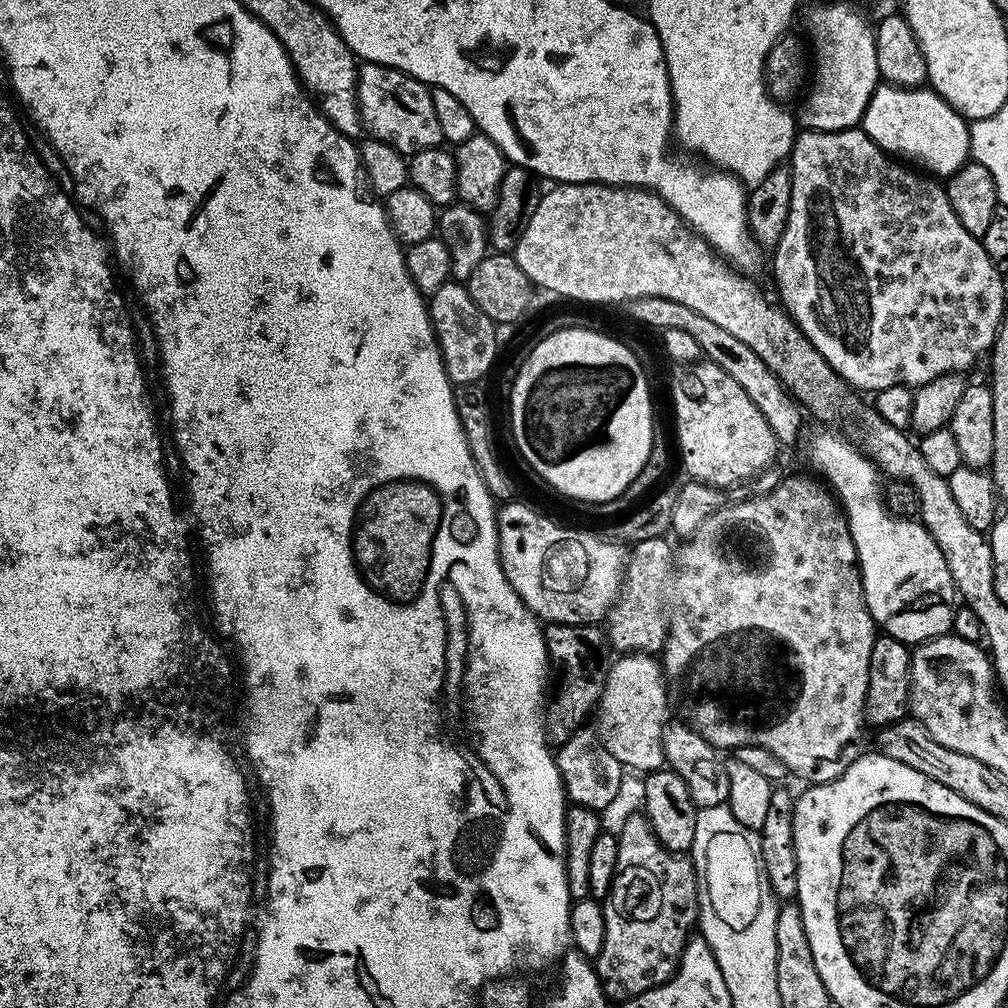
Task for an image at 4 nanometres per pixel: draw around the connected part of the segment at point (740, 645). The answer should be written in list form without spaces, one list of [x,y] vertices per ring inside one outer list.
[[[788,476],[765,496],[740,500],[729,508],[721,506],[680,544],[682,546],[674,556],[674,583],[670,588],[671,603],[673,600],[676,605],[670,608],[668,636],[662,649],[662,667],[667,687],[674,693],[675,699],[677,696],[684,703],[685,710],[697,720],[695,723],[717,748],[735,750],[746,746],[766,746],[782,758],[793,777],[801,776],[808,780],[804,782],[814,785],[838,779],[869,747],[870,717],[866,709],[870,686],[870,650],[874,650],[878,626],[866,606],[860,565],[856,562],[856,547],[844,513],[835,495],[819,479],[808,476]]]

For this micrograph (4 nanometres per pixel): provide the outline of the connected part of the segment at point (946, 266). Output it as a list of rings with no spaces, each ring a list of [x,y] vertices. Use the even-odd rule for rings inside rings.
[[[859,127],[843,128],[841,132],[801,131],[792,143],[791,160],[790,214],[786,230],[774,249],[776,257],[772,260],[772,272],[776,275],[776,288],[780,291],[779,303],[783,311],[792,317],[792,323],[799,328],[800,335],[811,342],[814,350],[822,354],[825,362],[844,379],[845,384],[853,389],[861,388],[869,394],[884,391],[887,387],[905,386],[915,390],[948,372],[967,373],[967,368],[975,366],[980,352],[982,356],[991,349],[1000,321],[1005,319],[1005,277],[994,266],[994,262],[986,258],[986,250],[980,245],[979,239],[971,236],[966,226],[962,226],[959,218],[952,213],[945,185],[927,175],[915,176],[907,172],[903,163],[882,151]]]

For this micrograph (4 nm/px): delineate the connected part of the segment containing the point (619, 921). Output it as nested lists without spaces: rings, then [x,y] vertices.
[[[643,814],[628,816],[618,831],[618,862],[616,877],[608,887],[608,895],[602,901],[604,941],[594,958],[596,975],[603,981],[605,993],[617,992],[620,998],[637,996],[646,988],[664,984],[676,972],[684,943],[688,940],[698,920],[696,899],[696,870],[687,855],[667,852],[656,841],[648,818]]]

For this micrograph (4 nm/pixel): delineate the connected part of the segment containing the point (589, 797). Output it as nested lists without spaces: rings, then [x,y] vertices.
[[[581,726],[571,733],[572,736],[560,752],[555,753],[556,765],[564,783],[564,795],[572,804],[583,808],[601,810],[608,808],[620,792],[620,775],[626,772],[625,765],[613,754],[611,747],[592,729],[592,726]]]

